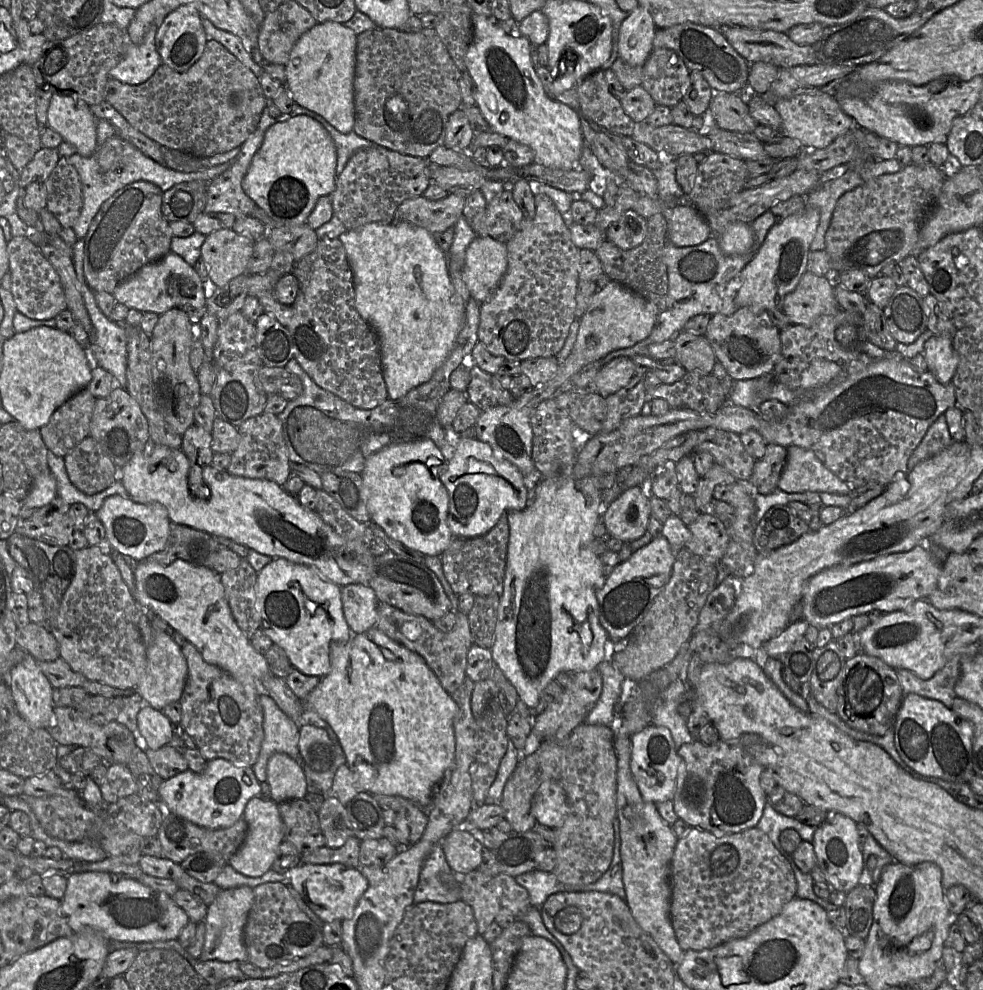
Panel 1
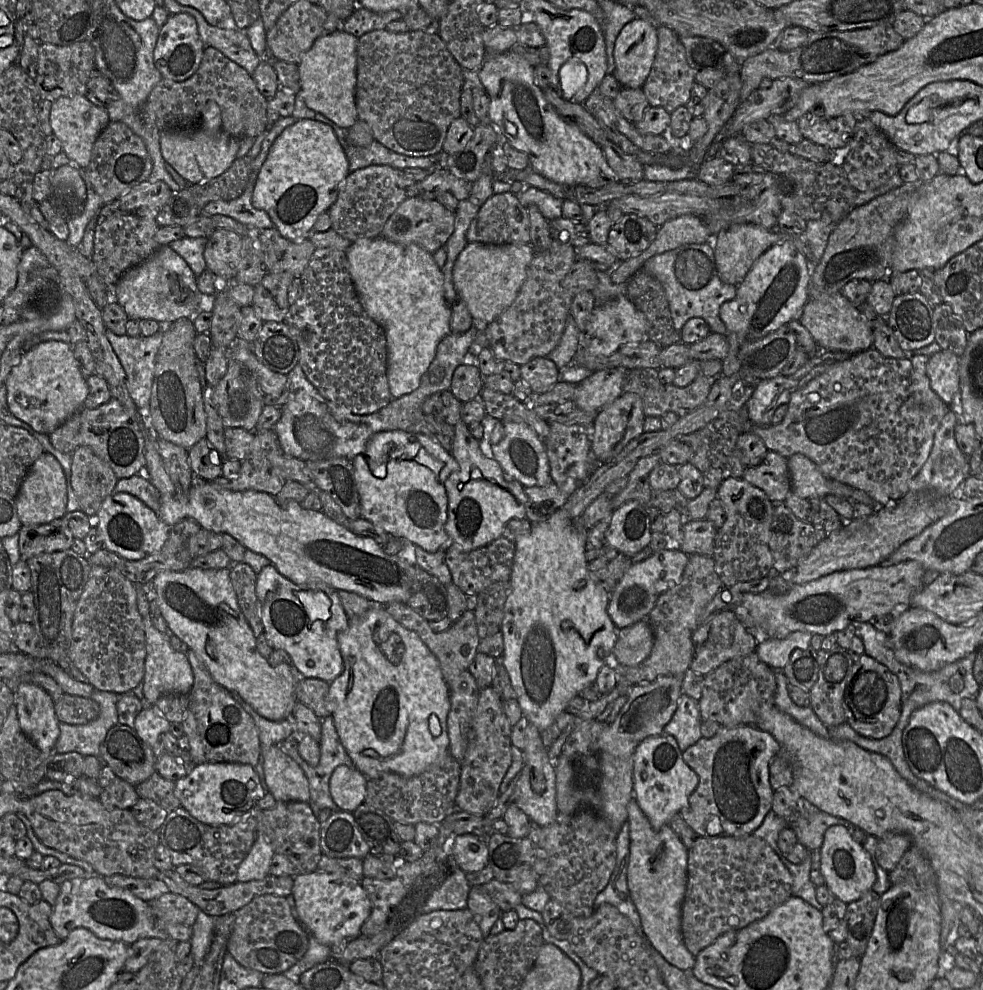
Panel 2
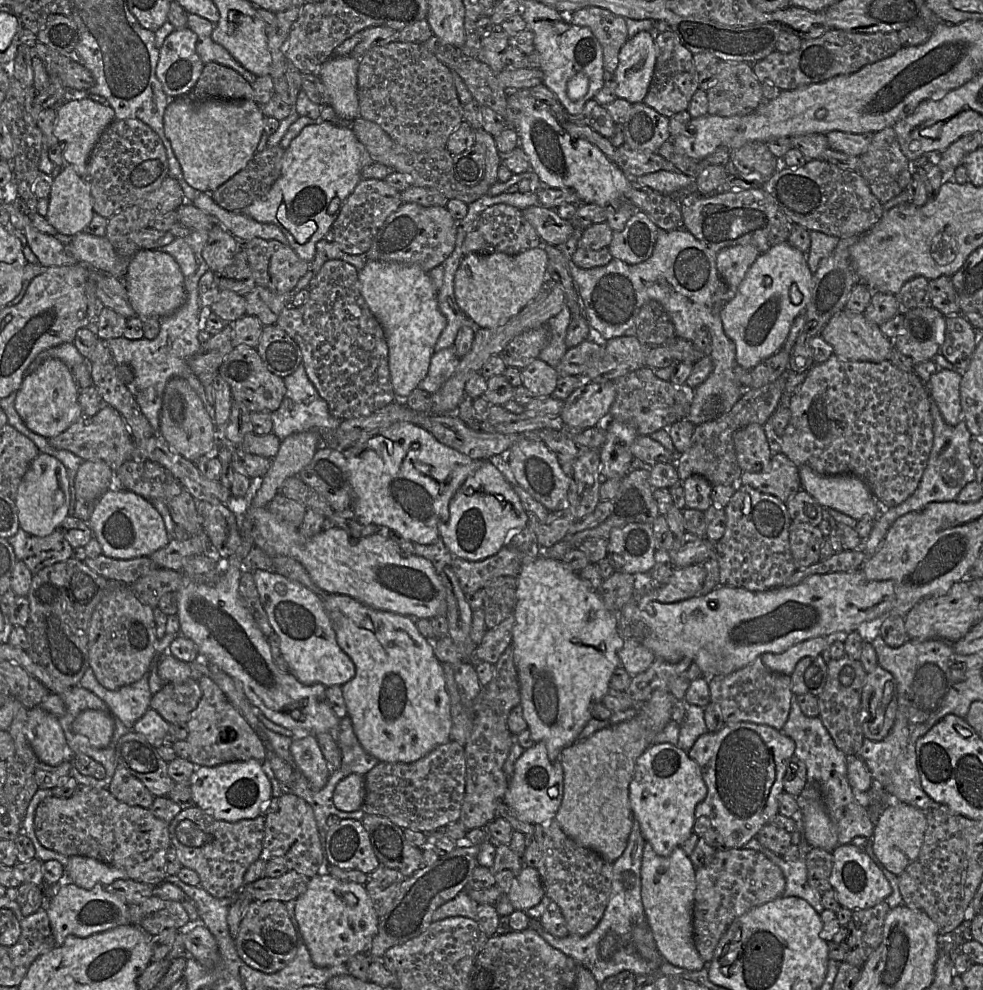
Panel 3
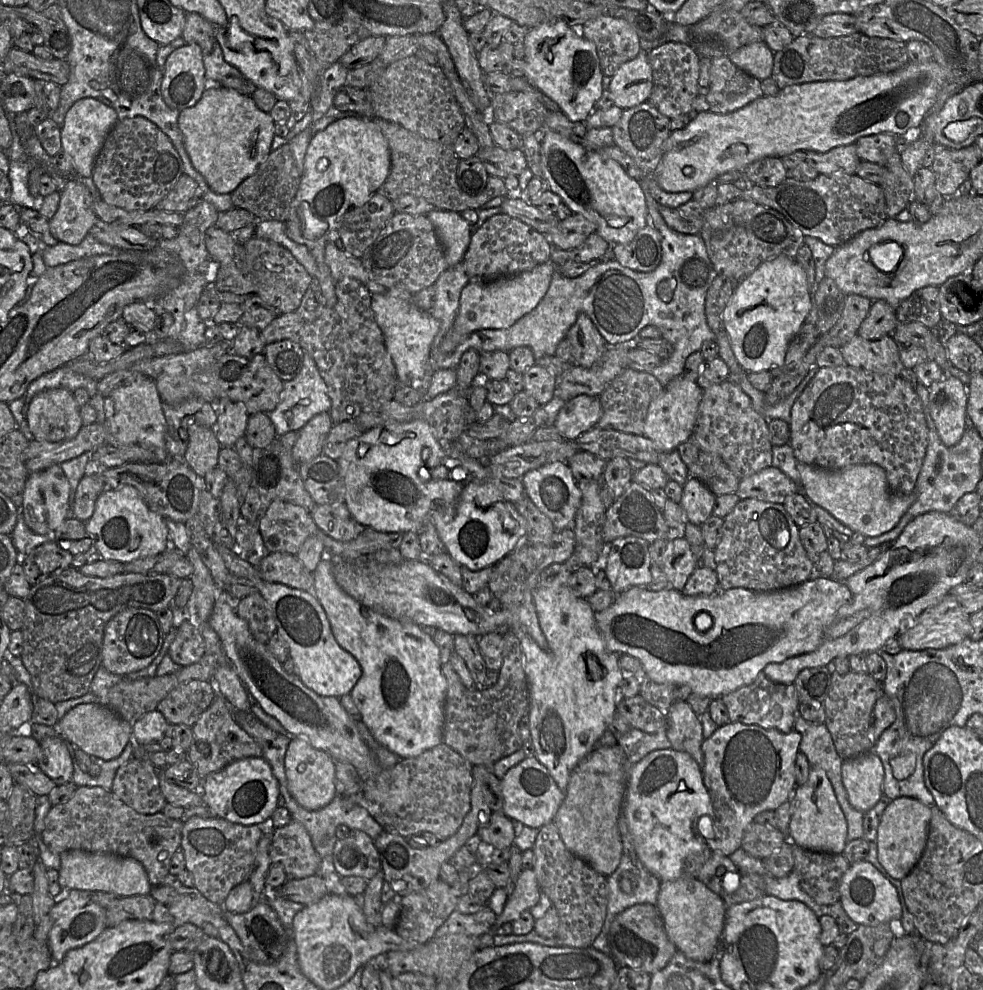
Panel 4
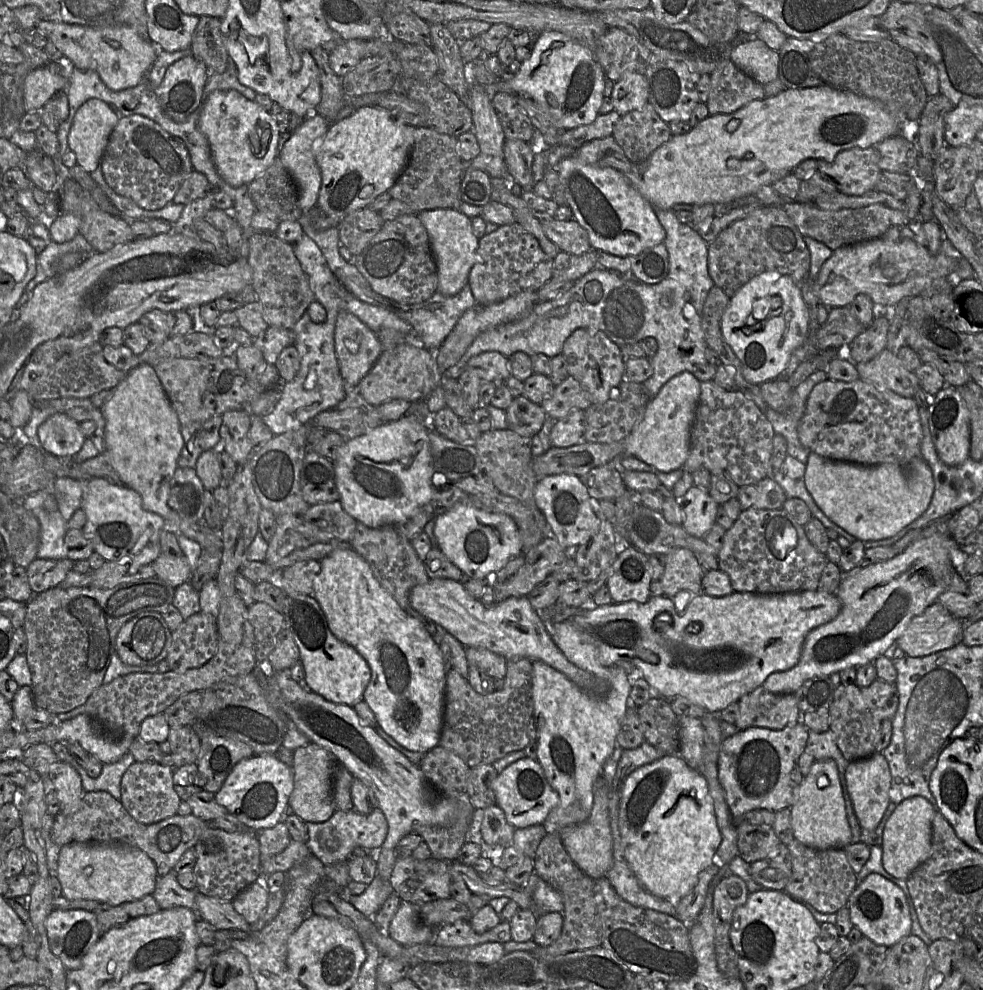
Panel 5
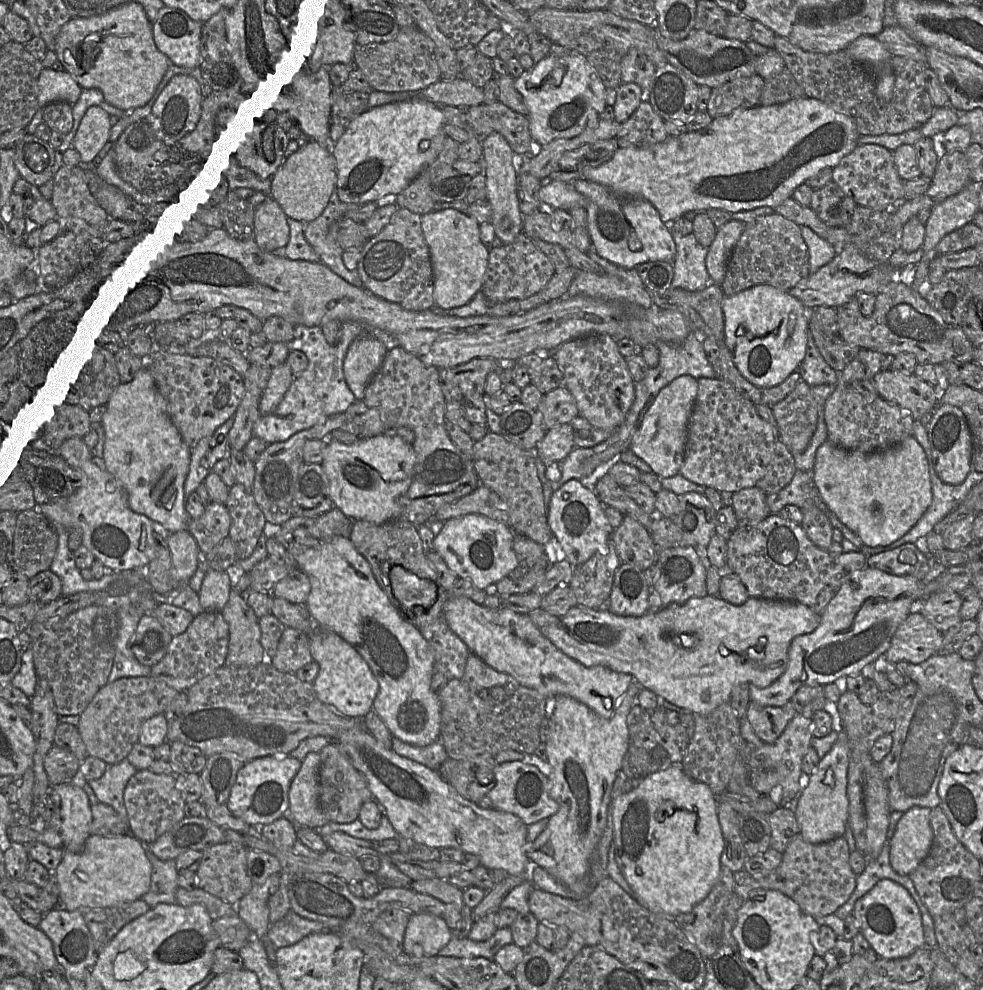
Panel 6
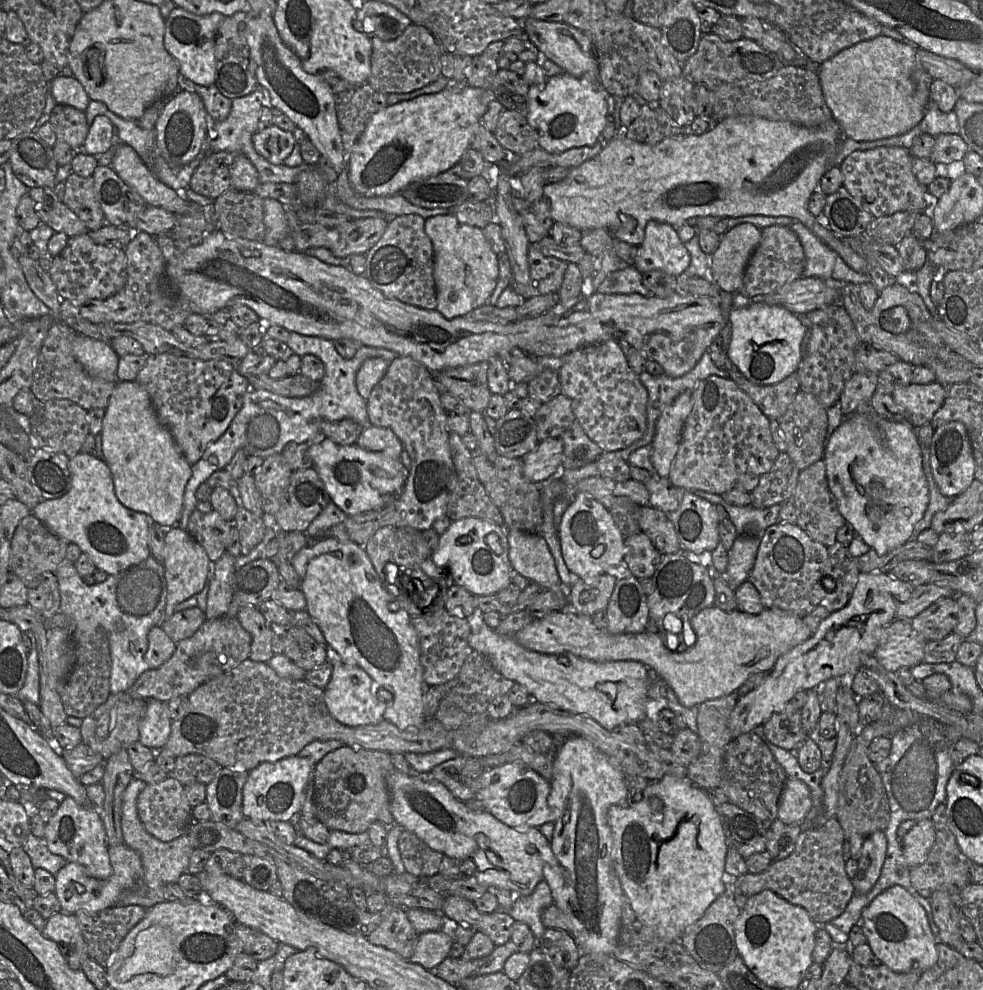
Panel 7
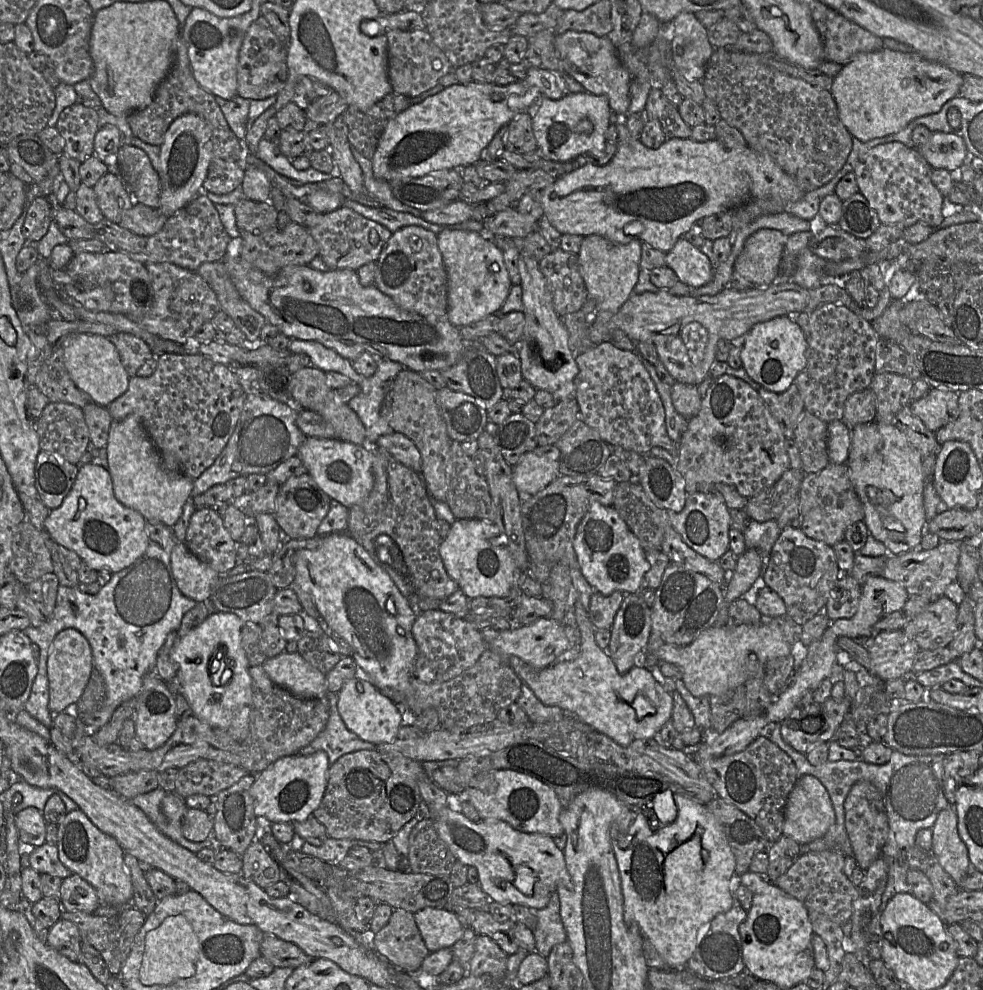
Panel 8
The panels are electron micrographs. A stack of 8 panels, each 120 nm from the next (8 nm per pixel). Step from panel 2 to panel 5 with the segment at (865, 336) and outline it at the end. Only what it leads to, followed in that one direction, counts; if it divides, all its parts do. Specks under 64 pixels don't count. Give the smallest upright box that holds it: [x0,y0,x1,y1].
[856,348,921,398]

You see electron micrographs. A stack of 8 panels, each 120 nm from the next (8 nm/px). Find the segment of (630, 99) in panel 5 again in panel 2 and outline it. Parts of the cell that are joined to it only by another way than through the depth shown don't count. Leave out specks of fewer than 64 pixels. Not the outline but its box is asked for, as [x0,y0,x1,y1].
[614,17,657,87]

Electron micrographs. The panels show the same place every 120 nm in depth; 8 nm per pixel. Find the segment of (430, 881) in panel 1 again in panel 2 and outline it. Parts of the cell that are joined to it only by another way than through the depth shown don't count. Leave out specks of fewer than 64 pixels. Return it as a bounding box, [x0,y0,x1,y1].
[421,869,471,914]

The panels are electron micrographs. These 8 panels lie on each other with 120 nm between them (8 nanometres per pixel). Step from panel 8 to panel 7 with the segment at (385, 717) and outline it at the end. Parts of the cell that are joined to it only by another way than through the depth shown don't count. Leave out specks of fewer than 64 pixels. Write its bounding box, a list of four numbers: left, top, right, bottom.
[324,660,388,727]

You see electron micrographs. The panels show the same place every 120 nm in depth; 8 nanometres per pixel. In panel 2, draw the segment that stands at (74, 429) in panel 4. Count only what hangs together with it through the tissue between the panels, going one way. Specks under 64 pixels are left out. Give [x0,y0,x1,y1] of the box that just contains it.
[5,341,88,435]

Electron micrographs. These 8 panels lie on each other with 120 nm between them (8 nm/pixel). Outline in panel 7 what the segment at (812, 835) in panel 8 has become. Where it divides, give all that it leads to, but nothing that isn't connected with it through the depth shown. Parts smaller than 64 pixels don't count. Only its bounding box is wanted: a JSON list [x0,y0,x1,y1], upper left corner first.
[778,779,812,824]

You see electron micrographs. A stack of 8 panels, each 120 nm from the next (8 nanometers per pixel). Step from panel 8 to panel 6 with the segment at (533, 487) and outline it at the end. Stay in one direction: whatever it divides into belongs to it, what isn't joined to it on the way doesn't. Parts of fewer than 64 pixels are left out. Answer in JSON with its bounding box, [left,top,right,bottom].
[534,423,575,466]

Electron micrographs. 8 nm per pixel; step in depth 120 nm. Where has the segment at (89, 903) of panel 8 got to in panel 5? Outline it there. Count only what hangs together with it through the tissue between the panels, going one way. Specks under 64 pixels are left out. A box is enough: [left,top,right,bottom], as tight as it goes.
[57,843,157,906]

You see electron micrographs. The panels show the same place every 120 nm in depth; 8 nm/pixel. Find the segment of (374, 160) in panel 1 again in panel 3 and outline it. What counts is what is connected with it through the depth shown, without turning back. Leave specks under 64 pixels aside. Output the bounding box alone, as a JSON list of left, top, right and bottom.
[332,179,402,255]

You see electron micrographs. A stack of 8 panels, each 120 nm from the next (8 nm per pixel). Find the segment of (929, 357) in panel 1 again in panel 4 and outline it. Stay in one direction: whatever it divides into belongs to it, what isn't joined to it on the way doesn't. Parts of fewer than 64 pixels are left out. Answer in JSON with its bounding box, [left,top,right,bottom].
[929,372,967,447]

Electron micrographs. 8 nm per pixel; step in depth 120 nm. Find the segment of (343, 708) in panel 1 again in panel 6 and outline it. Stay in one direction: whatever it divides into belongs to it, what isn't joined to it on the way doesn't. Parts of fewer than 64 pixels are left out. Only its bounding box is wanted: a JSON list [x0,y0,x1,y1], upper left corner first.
[296,537,441,746]

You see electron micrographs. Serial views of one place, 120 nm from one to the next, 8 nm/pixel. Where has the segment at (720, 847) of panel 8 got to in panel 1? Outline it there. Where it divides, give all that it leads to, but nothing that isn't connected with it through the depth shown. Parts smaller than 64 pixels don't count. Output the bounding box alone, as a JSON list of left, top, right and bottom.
[630,724,682,803]

